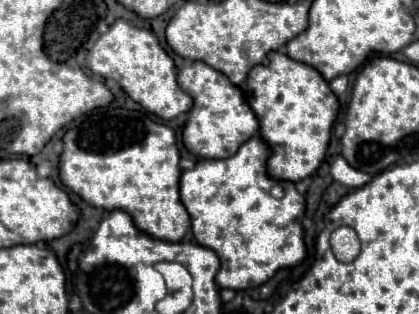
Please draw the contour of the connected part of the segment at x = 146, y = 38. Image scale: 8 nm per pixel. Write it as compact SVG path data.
M117 19L107 33L103 33L91 47L85 65L99 77L115 79L121 83L125 93L141 103L147 111L161 119L175 119L179 113L191 109L193 99L177 85L177 73L173 59L163 51L159 39L151 29L135 27L125 19Z

